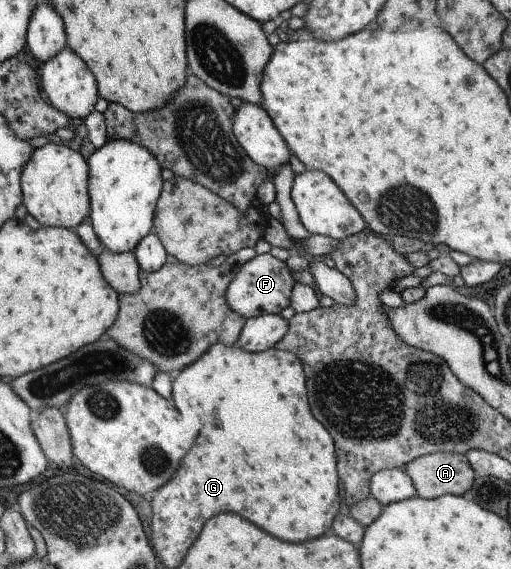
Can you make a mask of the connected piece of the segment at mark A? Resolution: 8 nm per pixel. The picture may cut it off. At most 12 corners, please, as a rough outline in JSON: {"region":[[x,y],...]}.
{"region":[[436,452],[408,462],[417,495],[465,497],[476,479],[464,454]]}

